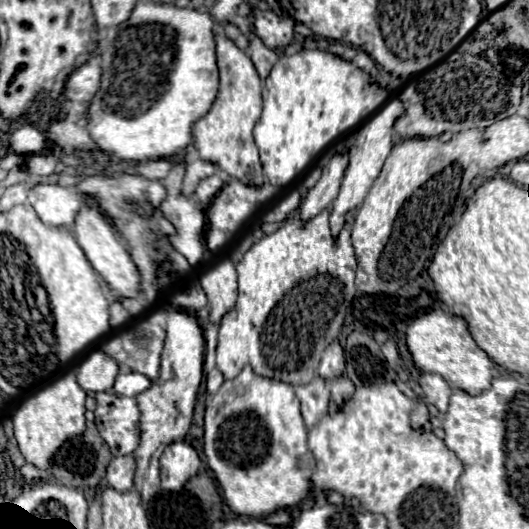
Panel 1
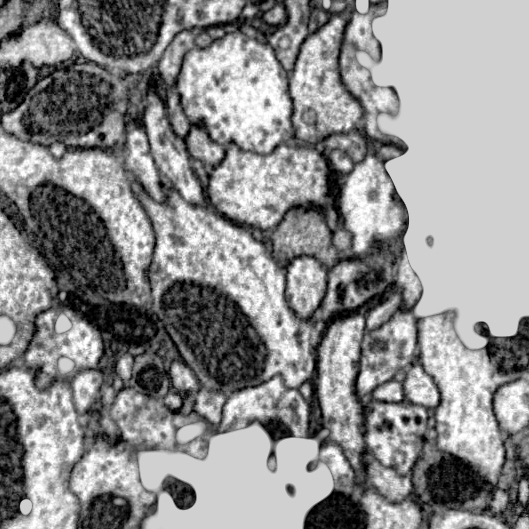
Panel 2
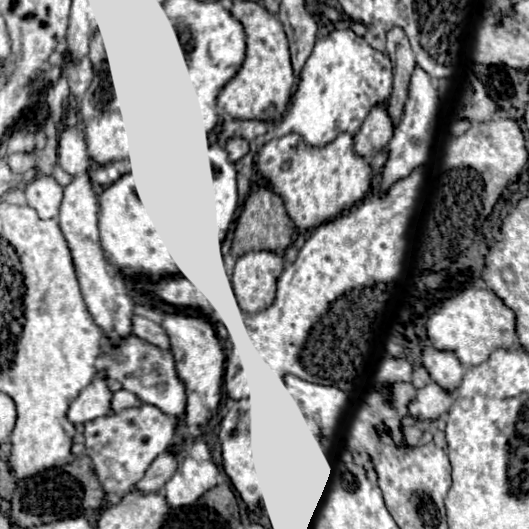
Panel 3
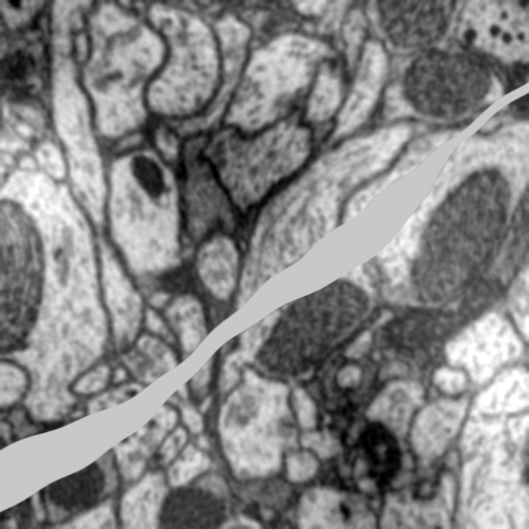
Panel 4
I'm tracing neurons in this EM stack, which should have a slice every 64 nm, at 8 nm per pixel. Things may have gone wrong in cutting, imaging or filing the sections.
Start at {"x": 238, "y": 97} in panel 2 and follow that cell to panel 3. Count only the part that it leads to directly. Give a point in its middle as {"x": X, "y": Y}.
{"x": 343, "y": 78}

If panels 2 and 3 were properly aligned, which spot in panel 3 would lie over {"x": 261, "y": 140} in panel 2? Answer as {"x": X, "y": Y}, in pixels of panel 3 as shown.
{"x": 314, "y": 135}

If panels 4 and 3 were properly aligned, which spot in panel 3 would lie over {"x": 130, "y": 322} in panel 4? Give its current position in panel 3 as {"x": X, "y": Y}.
{"x": 122, "y": 334}

